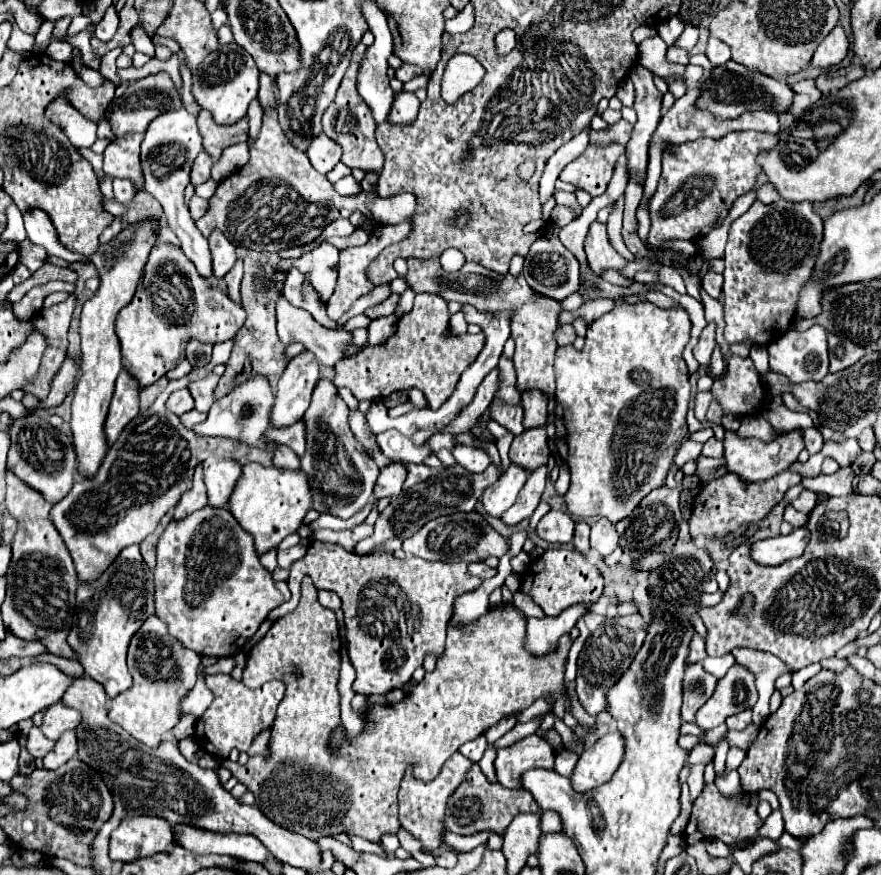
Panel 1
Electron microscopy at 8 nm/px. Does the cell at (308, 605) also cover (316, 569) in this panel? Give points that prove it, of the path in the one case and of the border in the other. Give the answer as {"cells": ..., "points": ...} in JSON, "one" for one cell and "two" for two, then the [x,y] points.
{"cells":"two","points":[[274,622],[294,611],[295,607],[299,605],[300,586],[304,576],[311,577],[318,590]]}

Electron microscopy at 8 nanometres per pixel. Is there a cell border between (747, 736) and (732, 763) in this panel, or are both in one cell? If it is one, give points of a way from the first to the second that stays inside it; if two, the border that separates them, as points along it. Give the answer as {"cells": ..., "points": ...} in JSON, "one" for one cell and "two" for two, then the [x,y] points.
{"cells":"two","points":[[730,746],[739,747],[739,749],[743,749],[743,751],[746,752]]}

